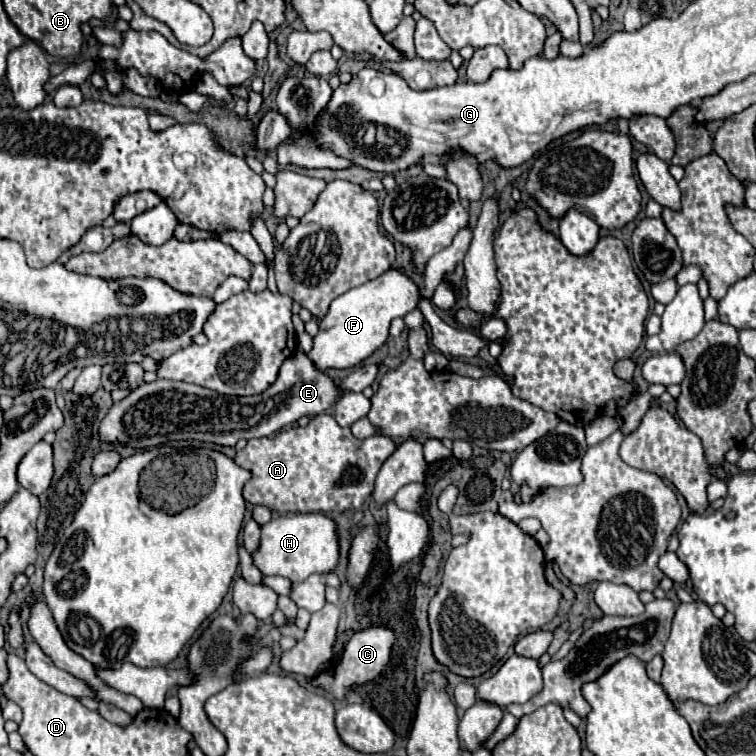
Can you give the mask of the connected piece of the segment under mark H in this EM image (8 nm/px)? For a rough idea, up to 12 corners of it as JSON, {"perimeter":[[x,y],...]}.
{"perimeter":[[321,512],[261,528],[263,574],[303,582],[339,564],[337,524]]}

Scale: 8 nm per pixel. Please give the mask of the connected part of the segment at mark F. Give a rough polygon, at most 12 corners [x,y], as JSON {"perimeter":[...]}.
{"perimeter":[[399,268],[347,290],[319,322],[309,358],[351,368],[415,310]]}

